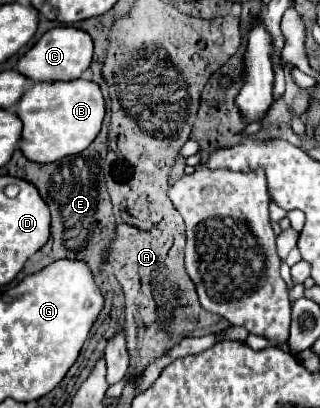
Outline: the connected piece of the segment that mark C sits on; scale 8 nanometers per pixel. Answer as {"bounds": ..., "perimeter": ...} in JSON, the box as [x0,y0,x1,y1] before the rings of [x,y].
{"bounds":[16,27,94,81],"perimeter":[[[54,27],[46,31],[32,49],[28,49],[16,63],[16,71],[26,75],[32,81],[70,81],[82,77],[90,67],[94,57],[92,37],[76,27]]]}

